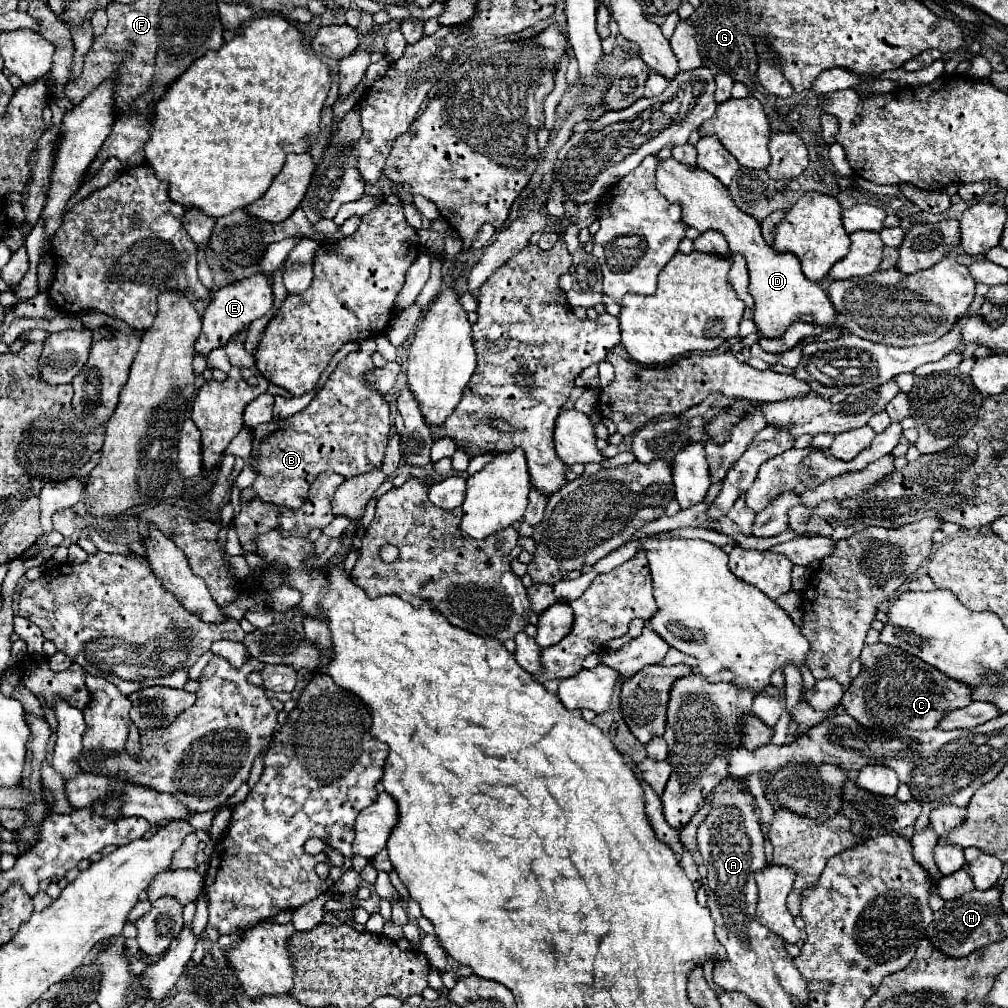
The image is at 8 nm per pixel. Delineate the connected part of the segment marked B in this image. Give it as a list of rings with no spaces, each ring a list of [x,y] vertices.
[[[374,339],[362,341],[358,351],[348,353],[338,363],[326,385],[304,411],[286,419],[272,419],[254,429],[250,463],[256,467],[258,477],[252,487],[262,501],[294,509],[302,505],[310,481],[322,471],[350,479],[384,465],[384,451],[390,439],[390,409],[382,395],[362,379],[366,371],[374,369],[374,351]]]

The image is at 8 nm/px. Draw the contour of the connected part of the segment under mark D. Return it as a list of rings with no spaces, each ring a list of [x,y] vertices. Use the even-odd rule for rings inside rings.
[[[674,157],[666,159],[666,161],[660,161],[658,163],[658,169],[656,169],[656,189],[670,201],[670,203],[678,203],[682,207],[682,221],[688,225],[688,227],[694,227],[698,229],[700,233],[704,231],[718,231],[726,237],[728,241],[728,247],[732,253],[742,253],[746,257],[746,263],[748,263],[748,275],[750,275],[750,295],[754,297],[754,323],[758,327],[758,331],[762,331],[766,337],[774,339],[774,337],[782,337],[784,331],[790,327],[790,323],[798,321],[800,315],[808,313],[808,315],[814,315],[814,323],[820,325],[820,323],[826,323],[832,327],[836,327],[836,313],[834,313],[834,305],[830,303],[828,295],[820,289],[818,283],[812,283],[804,277],[802,269],[800,269],[800,263],[796,261],[794,255],[790,253],[776,253],[760,235],[760,223],[742,213],[736,205],[734,205],[734,199],[730,197],[728,189],[710,173],[698,169],[698,167],[686,167],[684,163],[676,161]]]

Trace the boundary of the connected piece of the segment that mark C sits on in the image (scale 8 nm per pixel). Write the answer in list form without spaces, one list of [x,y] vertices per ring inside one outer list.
[[[882,643],[864,645],[860,661],[862,671],[844,693],[840,705],[862,727],[878,727],[886,733],[896,733],[898,729],[934,729],[950,711],[972,703],[972,687],[940,673],[932,665],[902,649]]]

